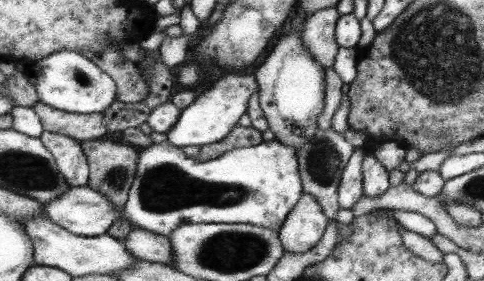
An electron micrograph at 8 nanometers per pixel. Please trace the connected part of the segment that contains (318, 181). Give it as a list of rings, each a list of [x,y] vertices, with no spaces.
[[[332,129],[317,130],[315,138],[308,140],[300,147],[296,147],[295,154],[298,156],[299,176],[302,180],[303,193],[311,195],[315,199],[327,219],[327,223],[334,219],[336,211],[339,209],[337,185],[342,170],[353,151],[354,147],[345,141],[343,135],[334,132]]]

